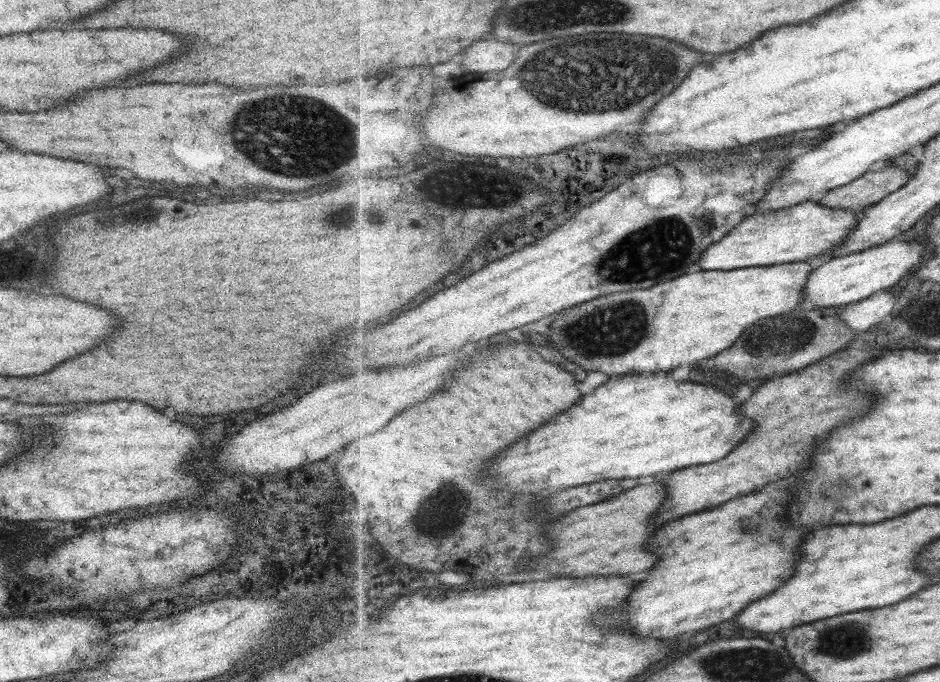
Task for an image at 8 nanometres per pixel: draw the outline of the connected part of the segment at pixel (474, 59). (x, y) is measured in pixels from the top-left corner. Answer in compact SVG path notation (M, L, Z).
M501 40L481 41L465 50L461 68L469 73L501 72L517 60L517 53L522 46Z

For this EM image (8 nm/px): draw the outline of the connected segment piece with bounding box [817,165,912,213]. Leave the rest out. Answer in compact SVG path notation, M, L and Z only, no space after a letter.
M879 166L845 186L830 190L824 196L820 196L817 202L831 209L865 212L886 196L903 188L911 177L903 168Z

